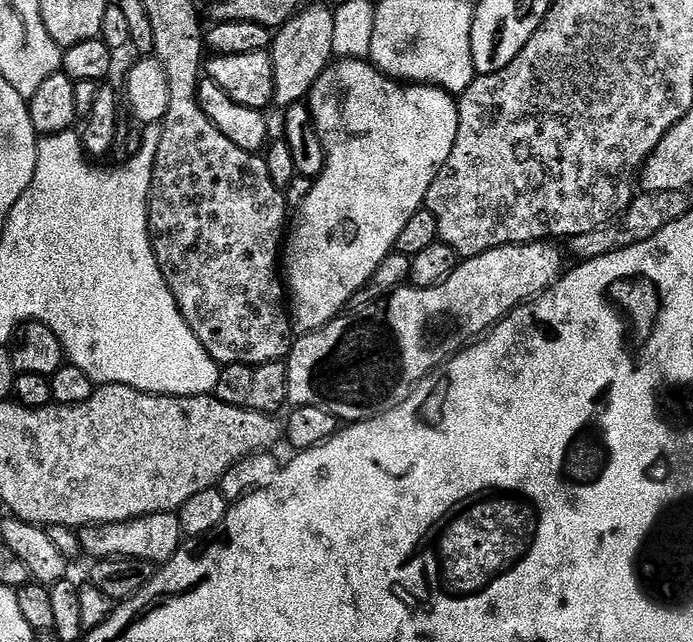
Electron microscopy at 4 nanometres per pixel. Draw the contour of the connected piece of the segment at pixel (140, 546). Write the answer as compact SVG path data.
M176 512L139 516L126 522L90 524L87 528L79 529L78 535L83 553L96 560L109 560L111 556L121 556L148 560L157 566L167 564L169 558L182 547L182 541L185 539L184 532L180 528L180 518Z

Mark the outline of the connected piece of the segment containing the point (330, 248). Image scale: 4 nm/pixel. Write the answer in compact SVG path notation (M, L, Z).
M341 59L333 63L320 75L318 82L312 87L310 93L310 107L312 117L316 123L316 129L320 135L320 141L324 147L325 161L324 168L320 175L315 177L310 194L298 205L297 214L290 224L290 231L286 236L286 247L282 252L282 272L286 277L286 288L290 293L290 319L292 327L297 333L317 332L324 328L329 322L335 320L349 307L352 295L359 293L367 284L369 278L382 266L385 258L392 255L398 236L406 227L406 222L414 218L414 214L419 208L425 207L428 191L446 158L454 150L454 142L458 138L458 122L460 121L460 106L457 97L453 93L446 92L442 88L437 88L435 84L414 84L411 82L401 83L392 79L391 76L384 75L375 64L367 59Z

